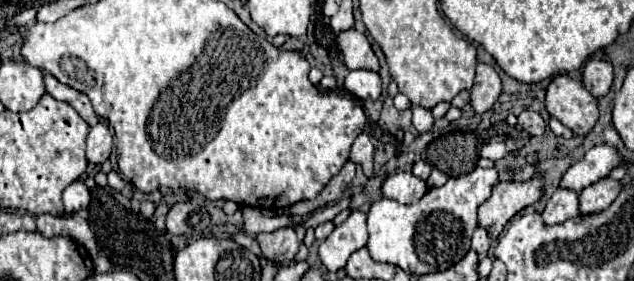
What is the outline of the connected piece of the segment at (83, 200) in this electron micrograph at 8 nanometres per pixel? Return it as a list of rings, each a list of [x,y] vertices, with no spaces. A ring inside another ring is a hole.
[[[73,181],[65,191],[63,191],[63,205],[67,213],[77,213],[81,209],[87,209],[91,201],[89,189],[83,181]]]

